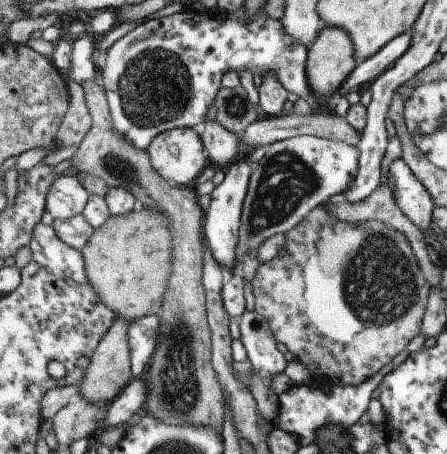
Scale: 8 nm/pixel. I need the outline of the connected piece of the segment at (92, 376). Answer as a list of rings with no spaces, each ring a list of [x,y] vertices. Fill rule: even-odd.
[[[117,318],[113,323],[113,327],[105,335],[104,340],[101,341],[92,356],[85,378],[78,384],[82,398],[88,398],[91,402],[99,404],[111,404],[132,380],[131,369],[133,361],[130,341],[128,341],[128,327],[130,327],[128,320]]]

